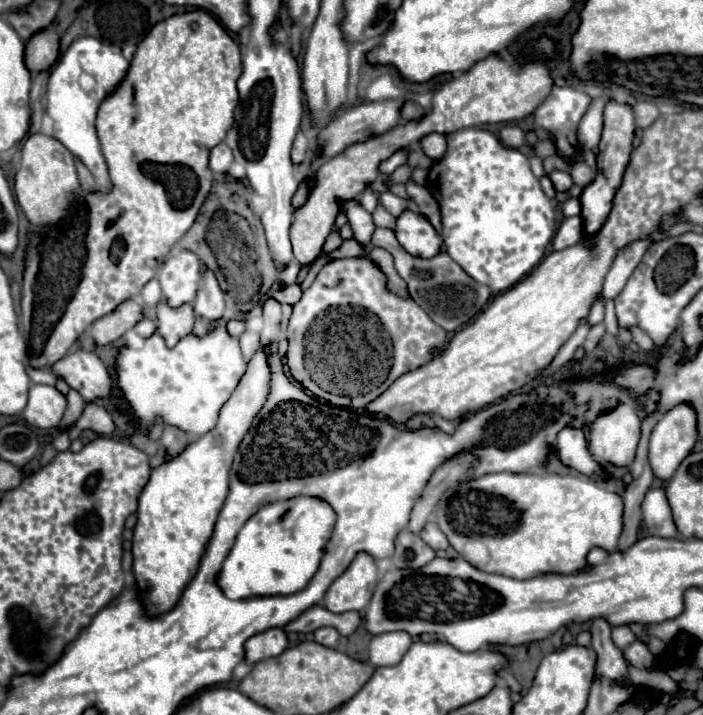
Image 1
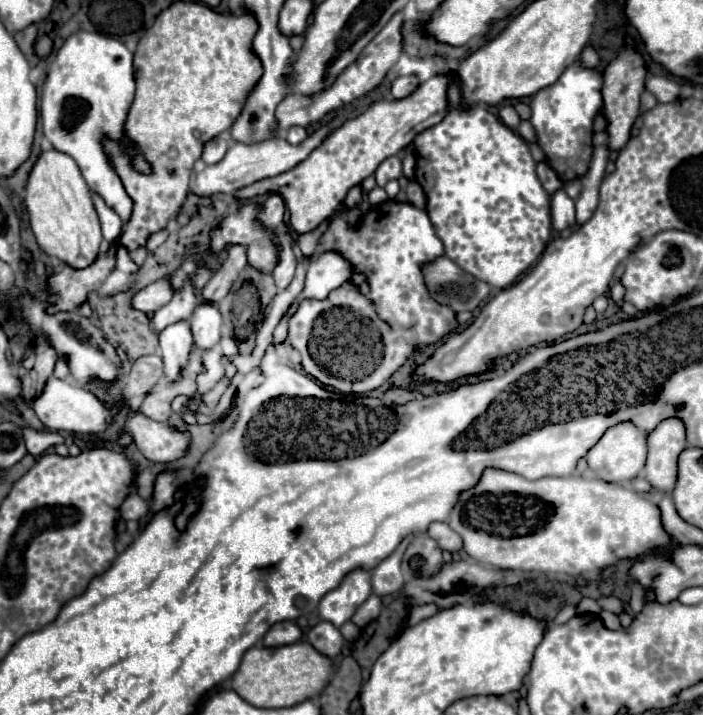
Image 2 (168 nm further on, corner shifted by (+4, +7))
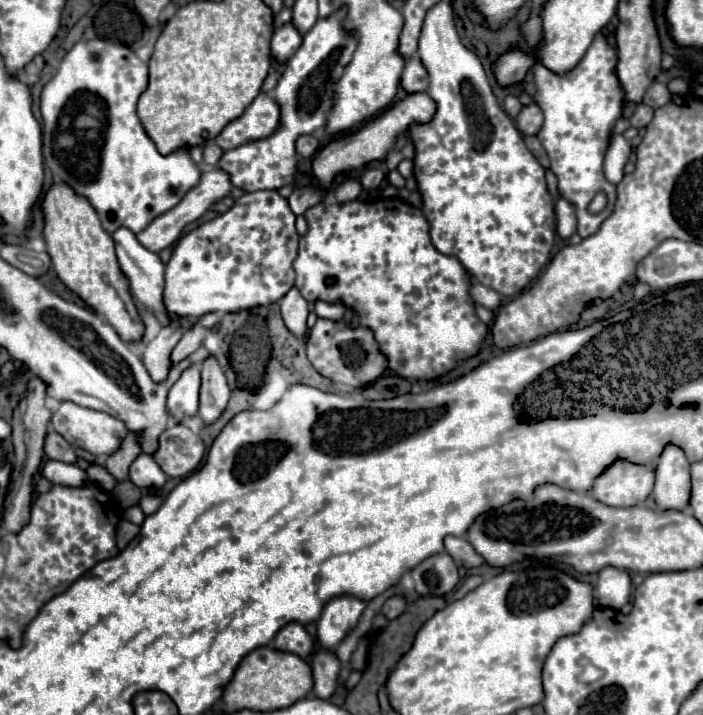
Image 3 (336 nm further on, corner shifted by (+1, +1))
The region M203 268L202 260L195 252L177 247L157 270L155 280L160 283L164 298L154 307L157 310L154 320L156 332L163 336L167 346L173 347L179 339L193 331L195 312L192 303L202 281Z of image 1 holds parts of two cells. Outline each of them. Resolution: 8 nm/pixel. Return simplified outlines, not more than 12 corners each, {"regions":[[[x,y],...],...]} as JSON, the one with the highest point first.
{"regions":[[[175,248],[158,268],[171,307],[193,303],[203,271],[192,250]],[[162,299],[154,310],[156,332],[167,346],[193,331],[192,303],[171,307]]]}

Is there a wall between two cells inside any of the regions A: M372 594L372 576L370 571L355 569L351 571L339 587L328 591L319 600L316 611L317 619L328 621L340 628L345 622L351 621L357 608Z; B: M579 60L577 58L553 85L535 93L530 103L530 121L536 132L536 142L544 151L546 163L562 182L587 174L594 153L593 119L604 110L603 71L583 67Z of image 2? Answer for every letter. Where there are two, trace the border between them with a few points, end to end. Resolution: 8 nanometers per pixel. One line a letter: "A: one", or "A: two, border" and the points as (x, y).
A: one
B: one

